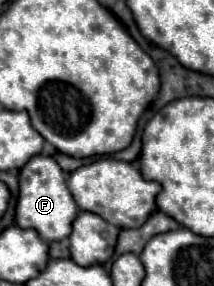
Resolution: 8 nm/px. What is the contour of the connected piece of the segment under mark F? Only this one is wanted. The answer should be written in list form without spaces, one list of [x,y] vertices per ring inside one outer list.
[[[34,156],[20,170],[20,192],[16,202],[16,224],[20,228],[32,228],[44,242],[64,240],[72,230],[72,222],[78,214],[78,206],[66,186],[64,172],[50,156]]]

